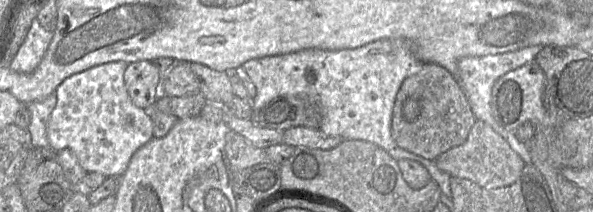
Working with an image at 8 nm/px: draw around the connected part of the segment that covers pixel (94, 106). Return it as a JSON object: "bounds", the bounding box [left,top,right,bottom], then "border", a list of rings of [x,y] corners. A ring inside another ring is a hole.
{"bounds":[47,61,154,178],"border":[[[115,61],[94,66],[69,76],[55,90],[57,103],[47,124],[49,146],[56,152],[72,150],[88,173],[98,172],[106,178],[120,178],[135,152],[154,138],[150,111],[135,106],[125,87],[124,72],[128,64]]]}

